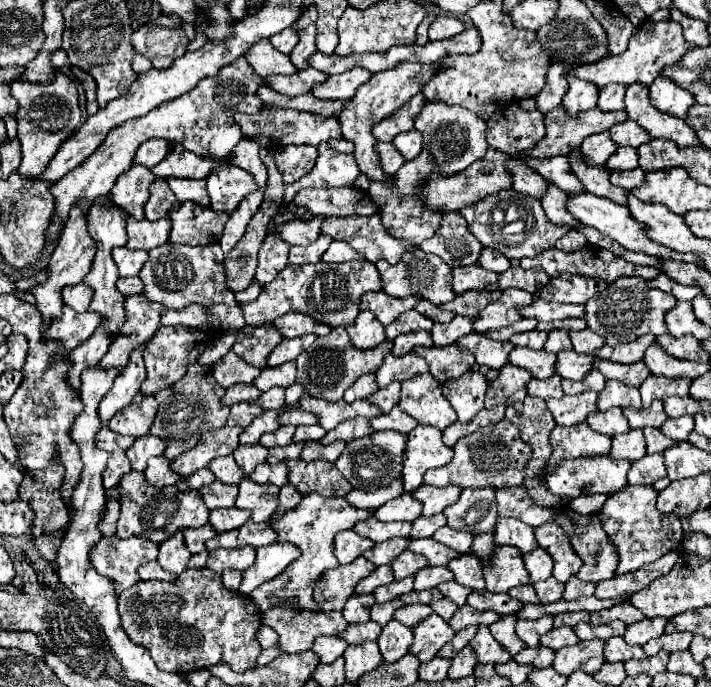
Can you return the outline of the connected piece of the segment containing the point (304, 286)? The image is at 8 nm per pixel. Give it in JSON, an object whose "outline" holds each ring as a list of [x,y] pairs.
{"outline":[[[343,262],[343,264],[303,264],[285,266],[271,284],[265,284],[255,302],[239,304],[243,318],[249,326],[275,322],[287,312],[303,312],[313,320],[327,326],[349,326],[359,314],[359,302],[365,292],[381,290],[381,278],[369,262]]]}

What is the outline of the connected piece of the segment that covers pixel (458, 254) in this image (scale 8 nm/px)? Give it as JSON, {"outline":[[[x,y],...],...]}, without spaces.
{"outline":[[[443,212],[439,230],[431,240],[421,244],[421,250],[441,256],[451,268],[477,264],[481,254],[481,244],[469,232],[465,218],[459,212]]]}

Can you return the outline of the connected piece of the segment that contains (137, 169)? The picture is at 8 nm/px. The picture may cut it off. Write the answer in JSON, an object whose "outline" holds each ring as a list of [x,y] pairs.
{"outline":[[[133,164],[127,172],[123,172],[113,190],[111,190],[111,200],[117,208],[127,212],[135,220],[143,220],[143,204],[149,200],[149,186],[157,176],[139,164]]]}

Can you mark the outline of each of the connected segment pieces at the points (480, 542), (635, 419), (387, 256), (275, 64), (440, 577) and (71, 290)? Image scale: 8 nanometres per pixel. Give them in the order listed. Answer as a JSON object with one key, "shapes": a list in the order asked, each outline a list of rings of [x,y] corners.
{"shapes":[[[[489,532],[489,534],[485,534],[485,536],[475,536],[475,540],[473,540],[473,548],[471,548],[471,552],[475,554],[475,556],[479,556],[479,558],[489,558],[489,554],[491,554],[491,550],[493,550],[493,532]]],[[[655,400],[649,408],[641,408],[641,410],[623,408],[623,414],[627,416],[631,428],[647,428],[647,426],[659,428],[665,422],[665,418],[667,418],[661,400]]],[[[379,214],[373,216],[327,216],[321,232],[335,238],[345,240],[355,252],[365,256],[369,262],[387,260],[389,264],[401,262],[405,252],[413,252],[415,246],[407,244],[401,238],[389,234],[389,230],[381,224]]],[[[261,40],[261,44],[257,44],[257,48],[251,48],[245,58],[249,60],[249,64],[253,66],[253,70],[267,80],[269,76],[291,76],[297,72],[297,68],[293,68],[293,62],[289,60],[289,56],[277,52],[269,40]]],[[[425,566],[415,574],[415,590],[429,590],[449,580],[453,580],[453,572],[447,566]]],[[[79,282],[73,286],[65,286],[61,290],[61,296],[63,296],[63,302],[73,310],[85,312],[93,300],[93,288],[89,288],[89,284],[85,282]]]]}

